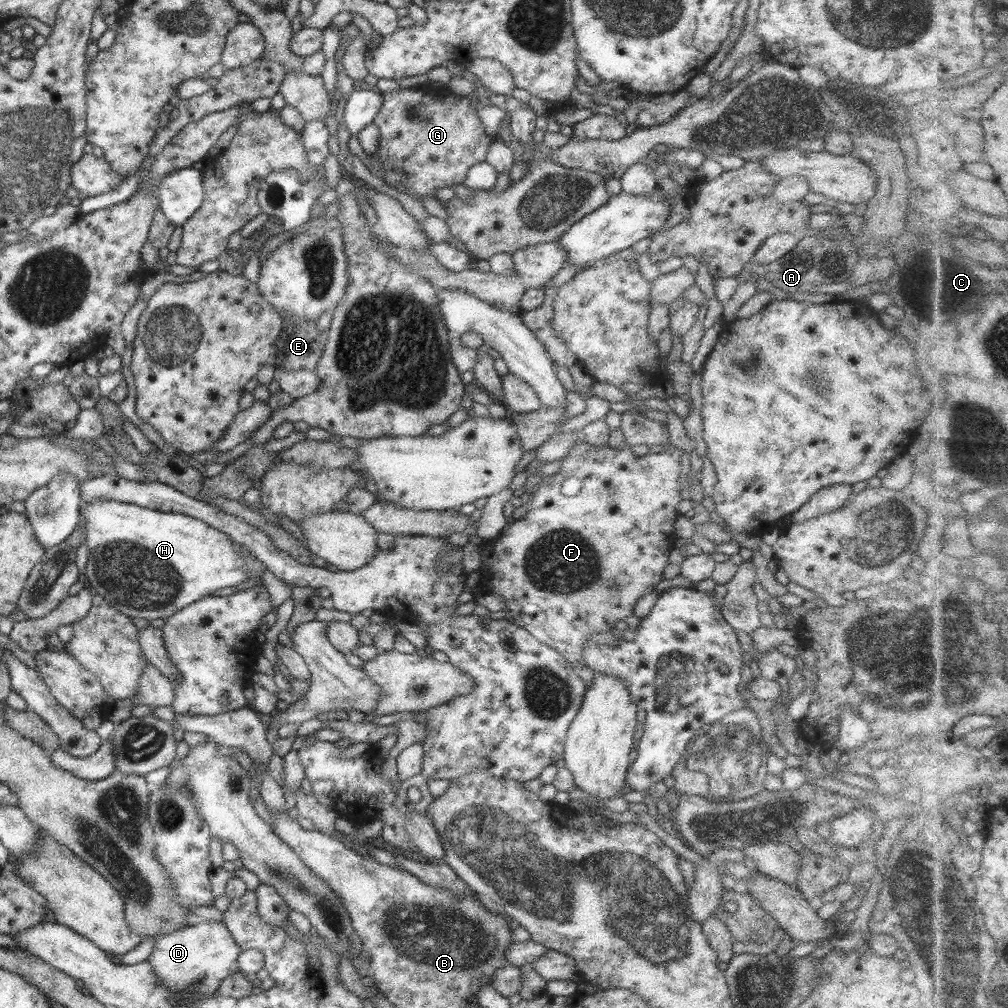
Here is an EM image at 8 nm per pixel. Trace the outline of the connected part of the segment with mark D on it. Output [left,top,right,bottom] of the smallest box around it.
[145,920,242,1001]

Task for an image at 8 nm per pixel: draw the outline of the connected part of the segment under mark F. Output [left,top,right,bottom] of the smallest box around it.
[478,441,685,667]

